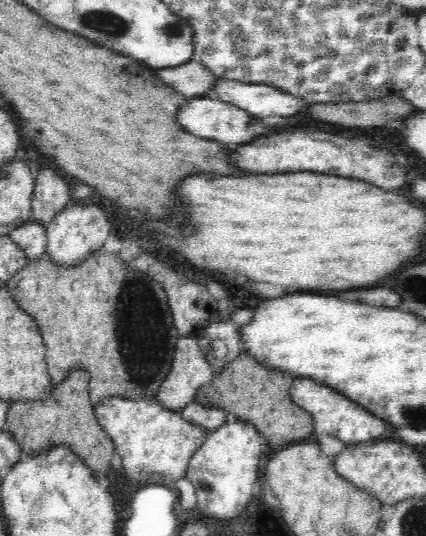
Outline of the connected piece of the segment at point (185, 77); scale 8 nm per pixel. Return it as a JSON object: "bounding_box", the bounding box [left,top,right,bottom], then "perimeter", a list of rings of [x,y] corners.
{"bounding_box":[154,58,216,99],"perimeter":[[[196,58],[180,66],[154,69],[154,74],[162,76],[162,82],[166,82],[166,86],[172,86],[178,94],[184,94],[190,99],[210,95],[210,86],[216,80],[216,77],[200,64],[200,59]]]}

